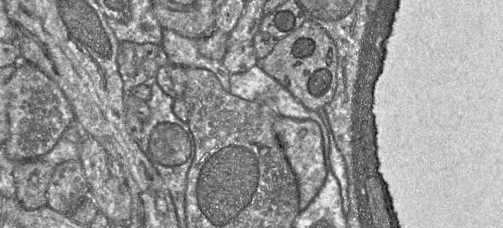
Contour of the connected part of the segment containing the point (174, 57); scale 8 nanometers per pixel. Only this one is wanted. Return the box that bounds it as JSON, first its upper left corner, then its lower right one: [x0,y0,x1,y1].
[161,29,230,91]

